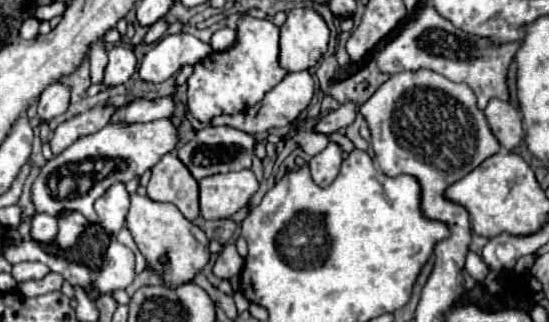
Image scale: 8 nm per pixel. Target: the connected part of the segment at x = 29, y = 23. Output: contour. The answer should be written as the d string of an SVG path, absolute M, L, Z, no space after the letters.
M27 19L27 21L23 23L19 35L21 35L21 39L35 39L37 33L39 33L39 21L35 21L35 19Z

